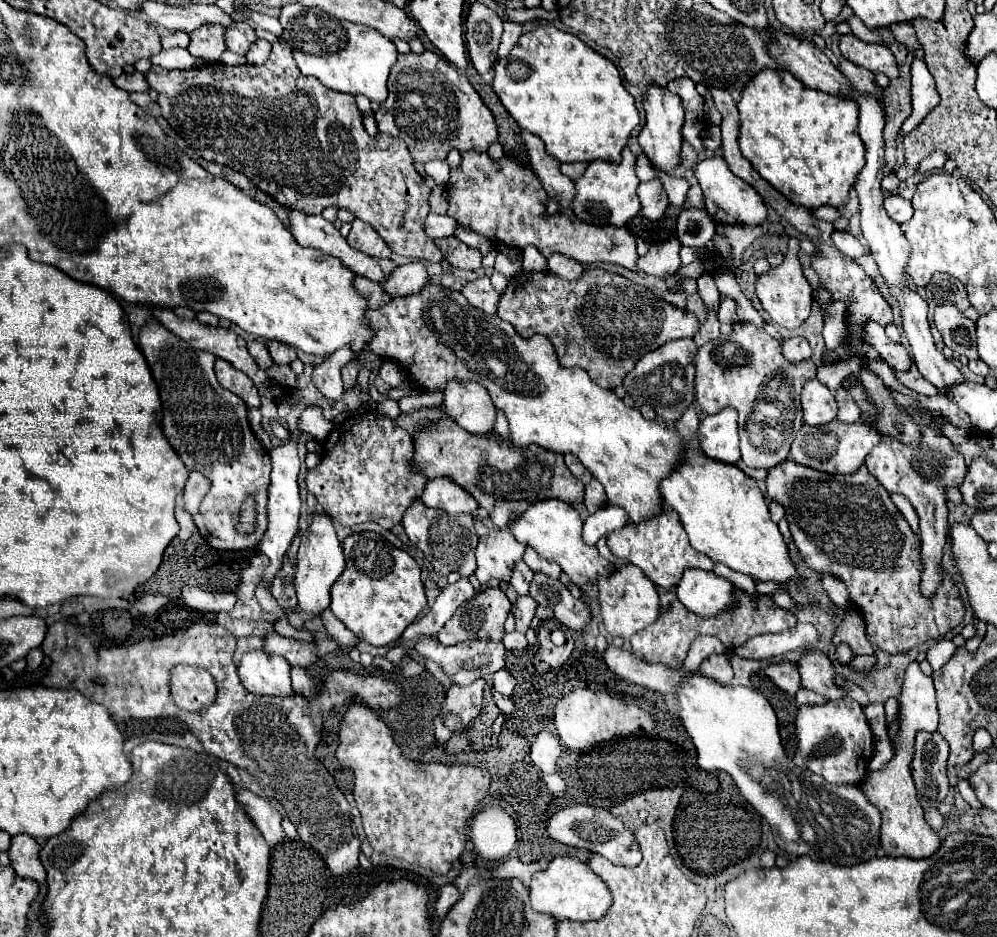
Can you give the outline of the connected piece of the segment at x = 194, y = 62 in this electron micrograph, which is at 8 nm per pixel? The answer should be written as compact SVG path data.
M171 48L171 50L161 50L157 56L149 58L151 64L163 66L167 70L187 70L187 68L195 68L199 66L199 60L195 56L191 56L185 48Z

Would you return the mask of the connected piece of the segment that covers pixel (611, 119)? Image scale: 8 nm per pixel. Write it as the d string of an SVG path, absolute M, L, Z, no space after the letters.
M553 24L539 26L533 32L523 34L511 56L495 64L493 90L515 122L521 128L535 132L545 142L549 156L559 162L617 162L621 160L621 150L625 148L631 130L639 124L635 100L625 90L617 66L581 42L575 34L561 32Z

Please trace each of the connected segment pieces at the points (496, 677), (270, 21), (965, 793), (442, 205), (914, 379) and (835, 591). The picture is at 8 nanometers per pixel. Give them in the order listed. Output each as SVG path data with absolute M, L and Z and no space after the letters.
M499 670L493 674L493 688L503 694L503 696L513 696L513 690L515 690L517 682L515 678L507 672L507 670Z
M246 6L235 10L235 13L237 15L242 15L243 17L252 19L254 22L258 23L260 27L264 28L265 30L271 33L274 33L274 35L279 38L281 38L284 32L284 29L281 26L278 18L269 17L258 12L253 12L249 10Z
M959 780L957 788L963 799L973 808L981 808L980 802L977 800L973 788L968 780Z
M441 186L431 188L429 206L431 206L431 212L435 212L435 214L447 214L447 192L445 192L445 188L441 188Z
M913 364L913 368L909 372L897 372L897 378L901 380L901 384L909 390L915 390L917 394L925 394L925 396L935 396L937 388L933 388L933 384L929 384L919 372L917 366Z
M833 574L829 576L823 576L823 586L829 594L829 598L839 604L839 606L849 606L849 590L847 590L847 584L839 578L835 578Z

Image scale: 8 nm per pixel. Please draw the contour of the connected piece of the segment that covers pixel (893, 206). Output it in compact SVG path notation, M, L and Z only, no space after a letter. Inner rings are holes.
M897 194L885 198L885 210L887 210L889 218L893 218L897 224L907 222L907 220L911 220L911 216L913 216L913 206L911 206L911 202L905 200L905 198L901 198L901 196L897 196Z

